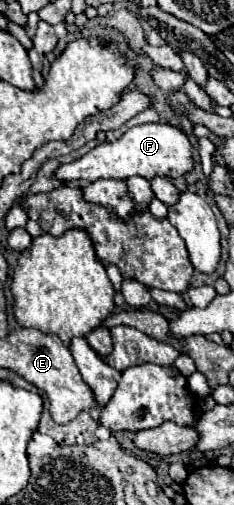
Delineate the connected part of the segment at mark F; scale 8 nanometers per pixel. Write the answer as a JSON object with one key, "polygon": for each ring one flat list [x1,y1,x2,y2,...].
{"polygon":[[142,124,126,130,118,140,114,142,102,142,90,152,86,152,82,158,58,166,54,172,54,178,60,182,94,182,98,178,132,178,132,176,164,176,164,178,180,178,186,172,192,170,192,144,186,138,184,132,170,124]]}

